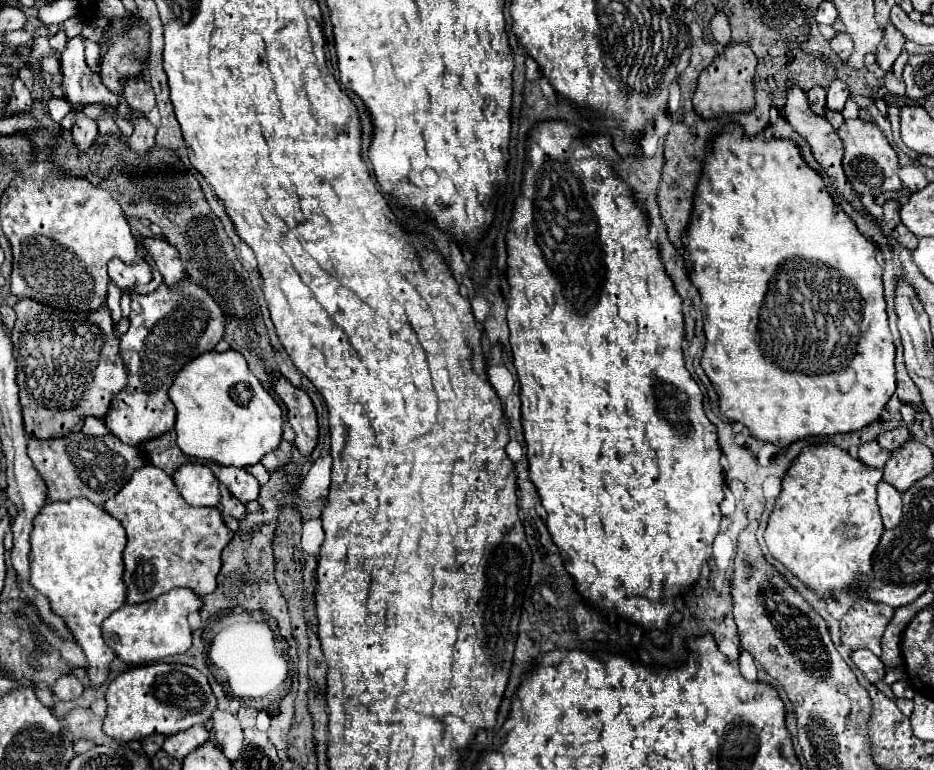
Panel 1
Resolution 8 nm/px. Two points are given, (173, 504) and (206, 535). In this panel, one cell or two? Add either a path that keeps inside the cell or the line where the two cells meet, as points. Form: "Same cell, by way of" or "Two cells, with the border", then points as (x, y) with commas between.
Same cell, by way of (191, 518)

